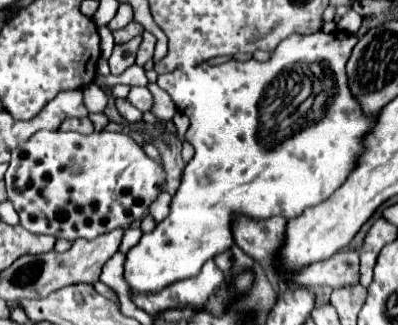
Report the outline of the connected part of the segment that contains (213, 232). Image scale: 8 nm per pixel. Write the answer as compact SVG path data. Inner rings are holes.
M322 30L310 36L290 36L272 52L270 60L256 62L254 58L248 62L236 62L230 60L220 66L210 64L198 64L194 68L176 68L170 74L158 76L158 86L164 88L172 100L176 102L178 110L190 118L190 128L186 132L188 142L194 146L196 154L186 164L182 174L182 184L178 192L172 198L170 214L150 234L144 234L140 242L128 250L126 262L124 262L124 280L130 286L130 298L134 294L156 294L164 290L166 286L192 278L200 272L206 260L216 258L224 250L230 250L232 246L232 216L234 214L246 214L250 218L270 218L270 216L282 216L282 218L296 218L306 208L320 204L326 200L348 176L350 168L356 164L358 154L362 152L360 140L362 136L372 128L374 118L366 118L358 102L350 96L348 80L346 80L346 60L350 58L352 48L356 46L358 38L348 32L336 30L334 34L324 34ZM298 76L300 86L302 82L310 80L310 100L306 100L302 106L294 104L296 88L298 88ZM320 88L328 90L328 96L318 96ZM264 104L272 104L272 120L260 120L260 112ZM282 120L288 120L290 124L300 122L298 130L292 130L288 134L280 134ZM264 138L270 140L270 144L264 144Z

